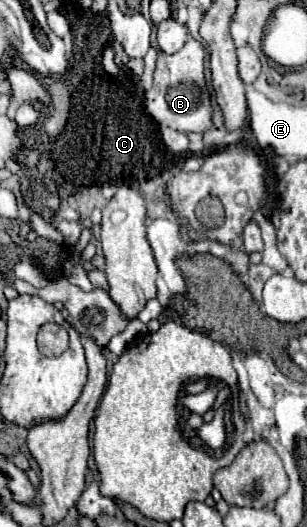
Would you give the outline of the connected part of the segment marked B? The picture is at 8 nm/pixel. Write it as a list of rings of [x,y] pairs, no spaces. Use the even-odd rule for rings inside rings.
[[[188,39],[174,55],[166,55],[164,51],[158,55],[154,85],[144,94],[146,112],[158,125],[172,127],[182,133],[206,133],[212,129],[212,103],[210,93],[206,93],[204,53],[206,51],[200,41]]]

